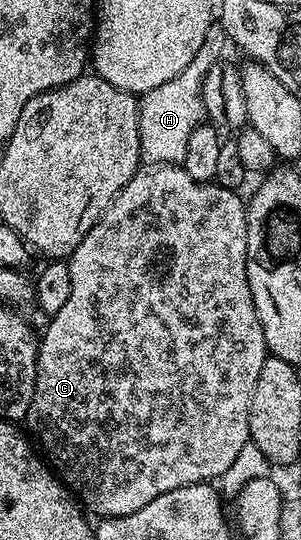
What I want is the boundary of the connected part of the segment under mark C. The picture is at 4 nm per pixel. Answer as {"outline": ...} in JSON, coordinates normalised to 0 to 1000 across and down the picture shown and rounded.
{"outline":[[[502,306],[485,313],[468,313],[429,335],[429,343],[415,343],[415,350],[402,350],[402,357],[389,357],[389,365],[369,374],[362,387],[349,387],[349,394],[329,404],[322,417],[309,417],[309,424],[296,424],[296,431],[282,431],[282,446],[269,446],[269,454],[256,454],[249,467],[233,472],[229,513],[243,519],[243,535],[229,543],[229,557],[216,557],[203,580],[166,585],[159,598],[169,600],[159,602],[156,615],[146,620],[140,615],[136,626],[126,630],[130,659],[123,661],[110,743],[96,750],[83,778],[86,789],[103,789],[106,800],[100,798],[100,804],[110,813],[110,804],[116,804],[120,815],[113,813],[113,819],[126,822],[136,835],[136,826],[143,826],[146,837],[140,835],[140,841],[150,844],[153,856],[179,867],[196,885],[243,911],[246,922],[306,956],[316,952],[316,957],[362,961],[455,950],[455,943],[482,943],[482,935],[495,935],[495,928],[508,928],[518,920],[535,920],[535,913],[561,913],[575,906],[601,906],[615,898],[724,889],[774,861],[774,854],[787,852],[804,828],[834,811],[827,802],[827,750],[841,743],[841,720],[854,720],[854,696],[867,691],[867,676],[880,676],[880,669],[894,663],[880,617],[867,609],[867,594],[854,587],[854,572],[841,565],[841,543],[827,535],[827,513],[821,511],[821,380],[811,363],[794,363],[794,357],[784,357],[771,348],[731,346],[711,335],[694,339],[641,335],[641,328],[628,328],[628,320],[615,320],[615,313],[601,306]]]}

